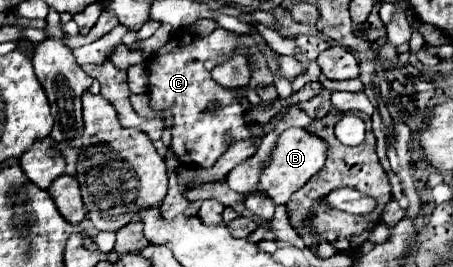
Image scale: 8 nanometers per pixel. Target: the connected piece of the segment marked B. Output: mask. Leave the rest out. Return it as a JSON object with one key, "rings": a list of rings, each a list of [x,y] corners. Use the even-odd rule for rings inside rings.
{"rings":[[[289,128],[279,136],[271,162],[263,170],[257,190],[271,196],[275,204],[287,204],[291,194],[297,192],[313,174],[317,174],[323,168],[325,156],[327,156],[325,140],[321,140],[317,134],[311,134],[307,128]]]}

